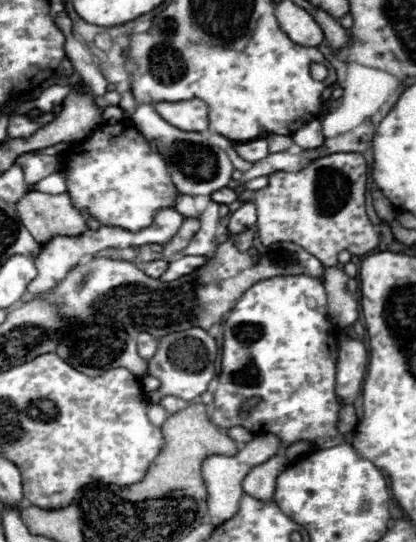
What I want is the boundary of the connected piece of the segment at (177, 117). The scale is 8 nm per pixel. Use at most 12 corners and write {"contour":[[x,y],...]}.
{"contour":[[198,100],[158,102],[158,114],[186,132],[208,130],[208,106]]}

